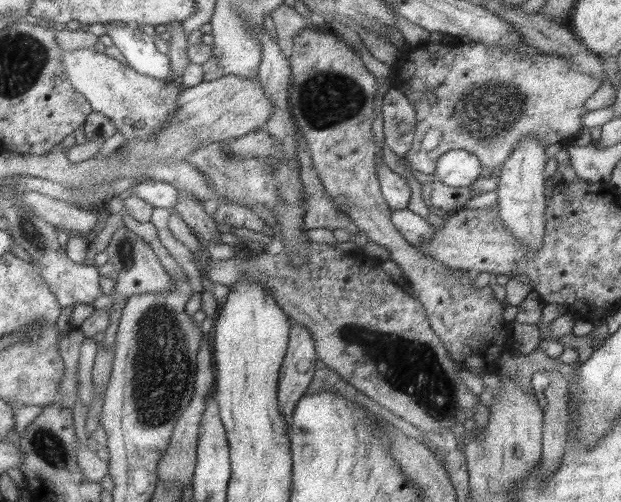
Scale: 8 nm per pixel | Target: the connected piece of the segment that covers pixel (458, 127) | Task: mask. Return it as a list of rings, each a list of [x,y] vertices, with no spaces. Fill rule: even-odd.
[[[470,41],[466,44],[457,44],[452,48],[452,46],[442,46],[442,43],[432,43],[426,42],[415,47],[411,47],[405,51],[403,57],[393,66],[393,71],[390,74],[392,77],[392,88],[396,88],[402,92],[402,94],[410,101],[410,104],[414,107],[416,124],[414,125],[413,141],[411,142],[411,147],[408,152],[404,155],[409,161],[412,167],[414,167],[418,172],[434,175],[434,170],[436,168],[436,160],[441,154],[444,154],[447,150],[452,149],[462,149],[470,154],[477,156],[477,159],[481,162],[482,167],[494,168],[495,166],[500,166],[506,157],[511,153],[517,140],[523,136],[536,137],[544,146],[558,142],[562,138],[570,138],[570,136],[575,136],[576,132],[582,127],[581,118],[585,115],[587,111],[584,108],[584,102],[587,98],[591,98],[591,94],[600,86],[600,80],[596,77],[591,77],[590,75],[576,72],[570,65],[569,62],[563,56],[552,55],[552,54],[536,54],[536,55],[525,55],[518,54],[514,51],[509,51],[506,49],[501,49],[500,47],[493,47],[490,45],[482,44],[478,41]],[[427,90],[431,90],[433,94],[437,97],[437,101],[430,104],[427,101]],[[430,129],[440,129],[442,132],[441,141],[434,150],[420,150],[420,141],[423,134]]]

